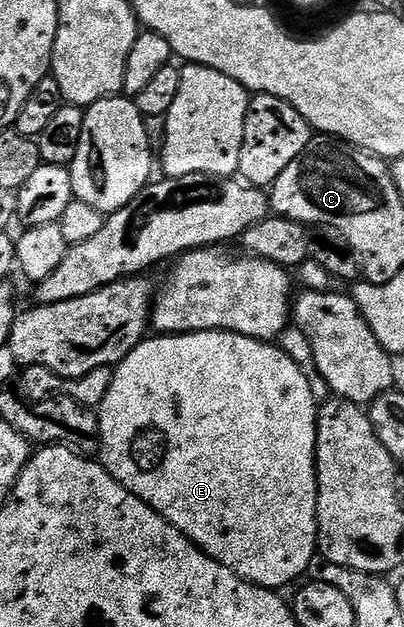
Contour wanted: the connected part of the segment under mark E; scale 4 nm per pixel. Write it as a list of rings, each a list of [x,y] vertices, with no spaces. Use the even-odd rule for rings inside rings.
[[[199,330],[193,334],[148,336],[139,342],[113,369],[110,392],[98,407],[100,420],[99,461],[105,470],[129,490],[138,500],[154,508],[174,528],[181,530],[195,546],[220,562],[245,582],[253,586],[281,588],[287,582],[307,571],[313,555],[317,553],[316,513],[318,488],[316,487],[316,419],[318,404],[310,392],[310,384],[290,356],[272,342],[259,342],[229,330]]]

